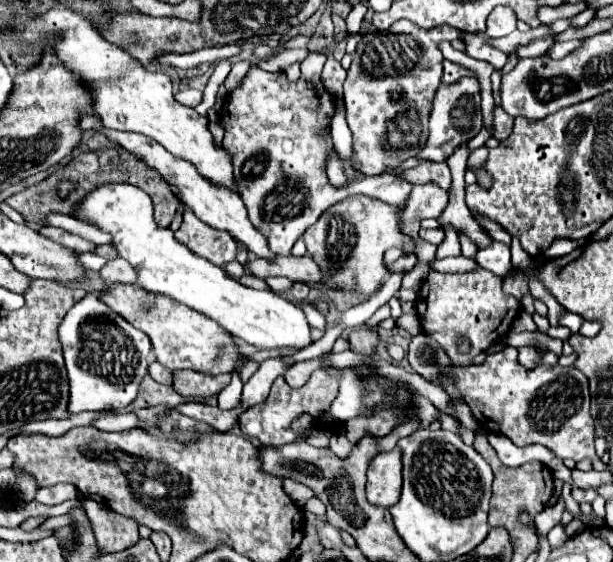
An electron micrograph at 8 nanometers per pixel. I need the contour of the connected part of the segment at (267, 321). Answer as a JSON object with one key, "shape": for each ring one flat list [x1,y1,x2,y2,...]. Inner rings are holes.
{"shape":[[102,185,92,191,76,209,80,221,96,225,114,237,114,247,138,273,138,285,152,293,172,297,196,309,232,335,248,341,258,349,304,349,314,343,306,315,294,303,278,297,272,291,248,289,224,275,224,271,210,261,194,255,186,245,174,239,170,229,162,229,154,221,152,199,134,185]]}

